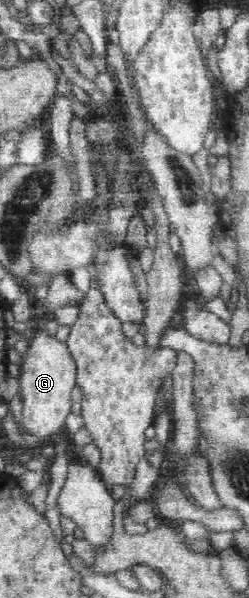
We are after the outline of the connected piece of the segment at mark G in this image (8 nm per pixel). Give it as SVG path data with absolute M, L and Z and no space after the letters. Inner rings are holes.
M47 329L37 332L21 360L18 384L22 400L19 424L25 436L47 438L65 428L65 418L71 414L71 390L76 385L76 366L65 342L50 336Z

